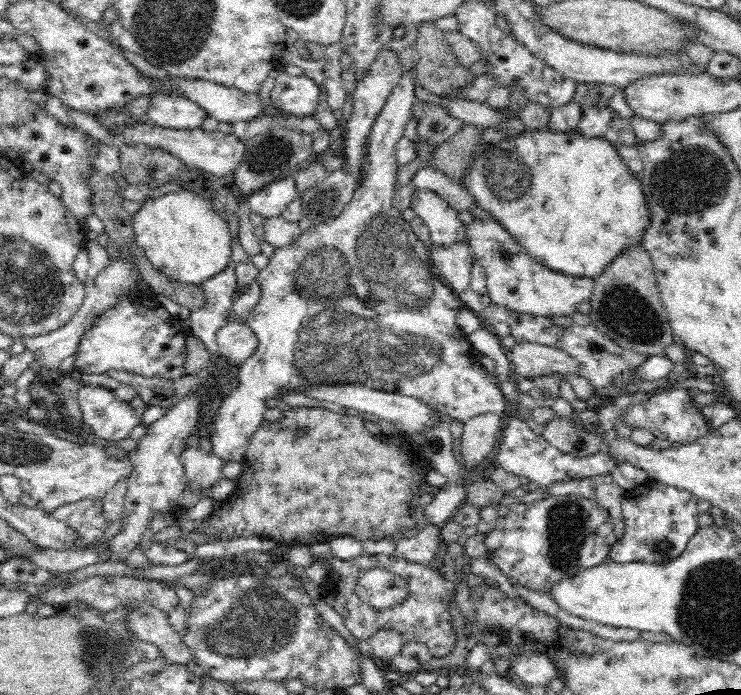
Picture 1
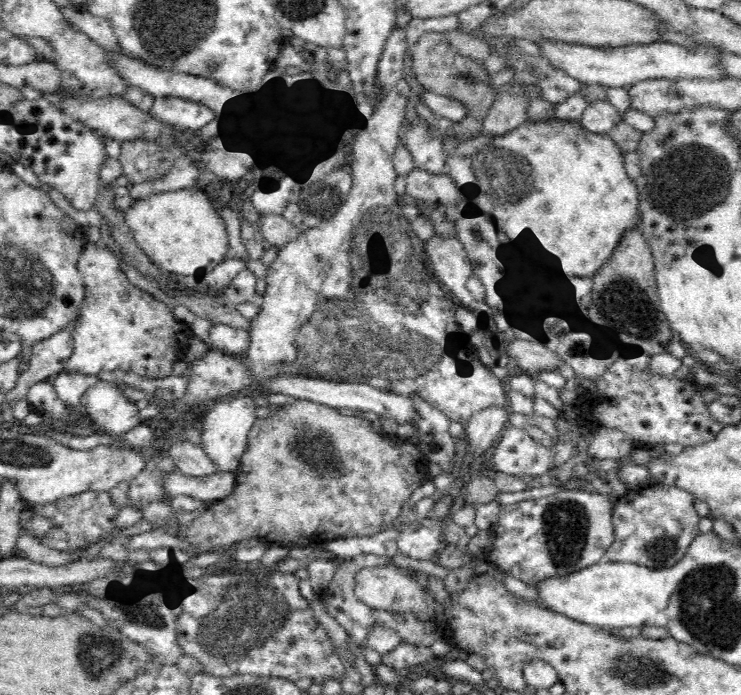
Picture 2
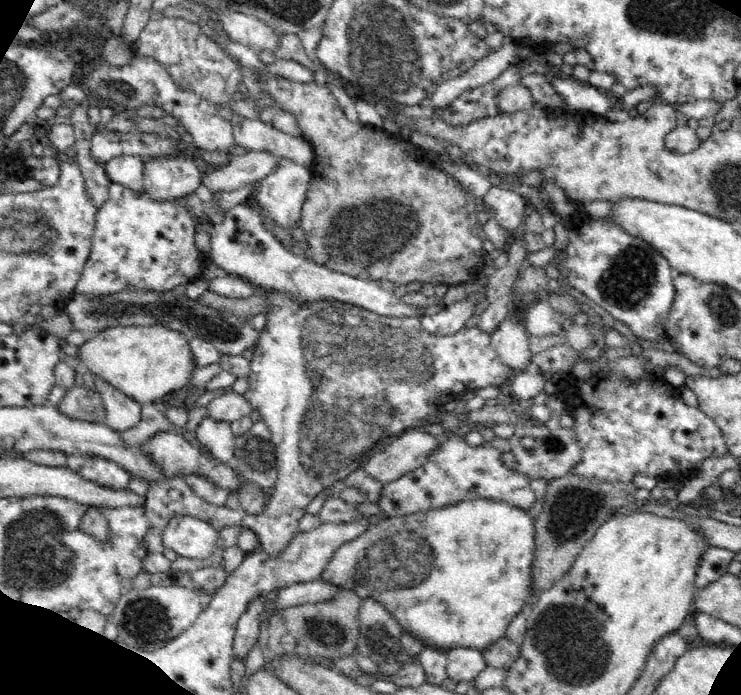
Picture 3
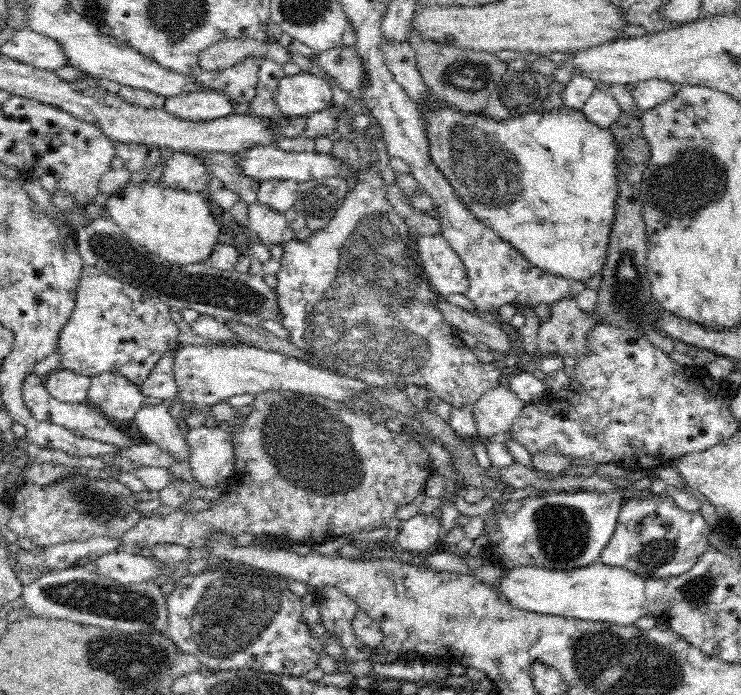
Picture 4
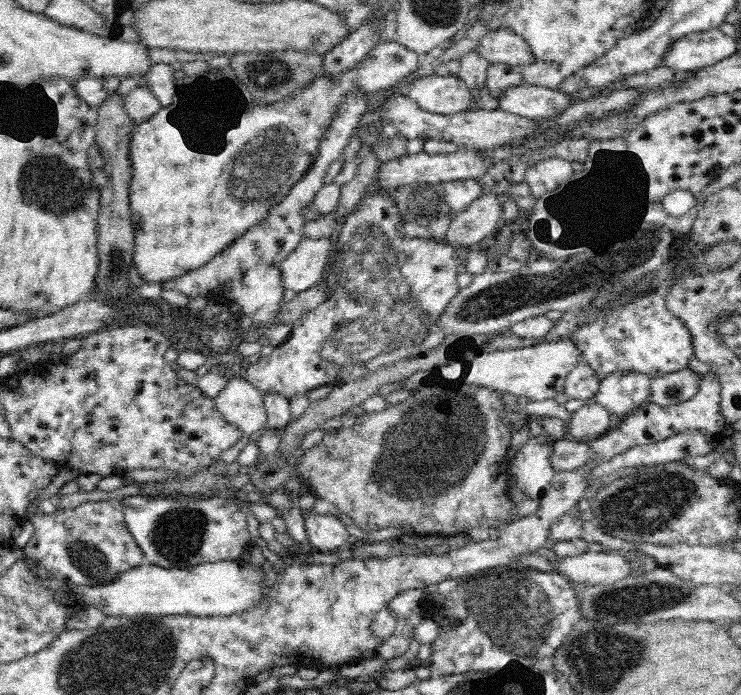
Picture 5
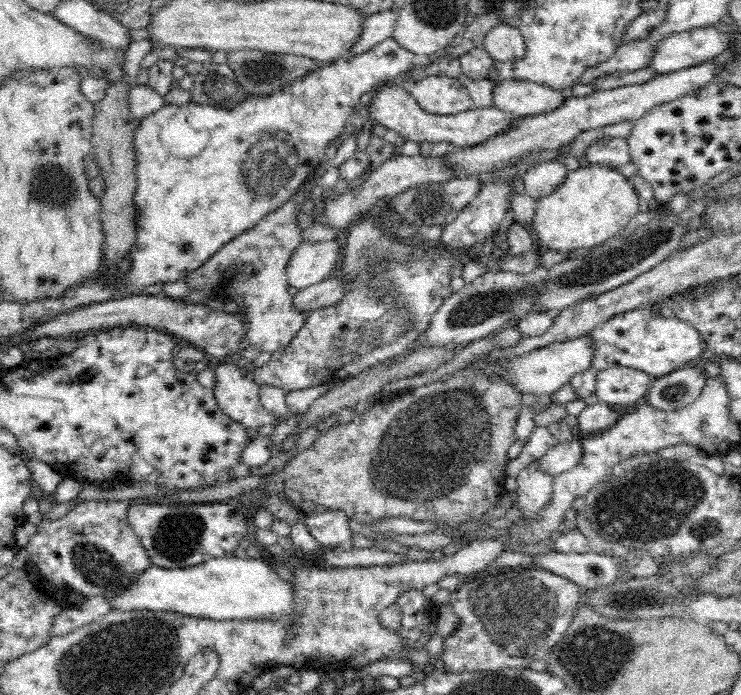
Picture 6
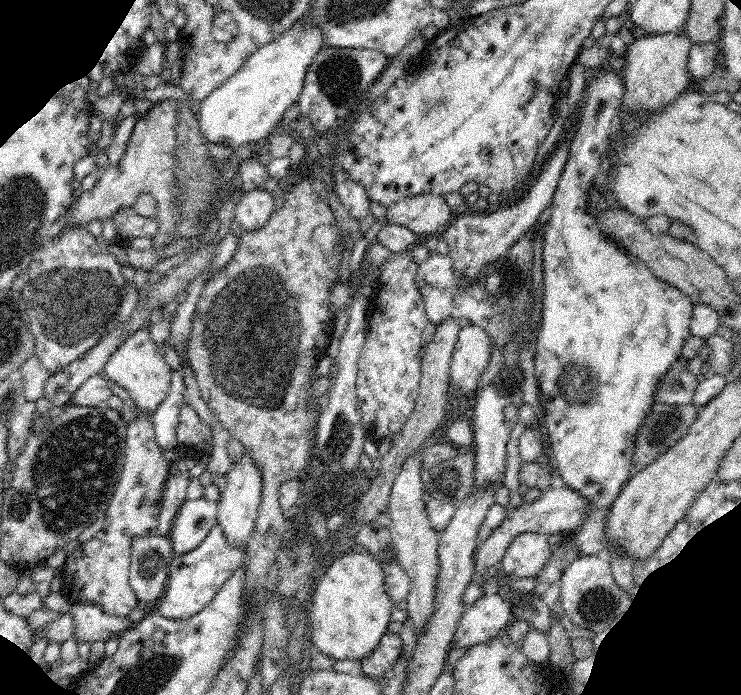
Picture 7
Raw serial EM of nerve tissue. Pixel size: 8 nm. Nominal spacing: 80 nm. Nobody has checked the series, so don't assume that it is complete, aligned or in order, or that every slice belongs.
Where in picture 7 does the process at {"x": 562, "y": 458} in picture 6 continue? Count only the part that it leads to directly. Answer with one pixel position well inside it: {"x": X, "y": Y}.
{"x": 164, "y": 419}

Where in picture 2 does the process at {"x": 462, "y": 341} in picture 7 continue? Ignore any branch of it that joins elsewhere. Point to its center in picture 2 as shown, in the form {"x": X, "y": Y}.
{"x": 451, "y": 268}

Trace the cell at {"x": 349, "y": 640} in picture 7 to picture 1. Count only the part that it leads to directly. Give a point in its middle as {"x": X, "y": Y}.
{"x": 187, "y": 242}

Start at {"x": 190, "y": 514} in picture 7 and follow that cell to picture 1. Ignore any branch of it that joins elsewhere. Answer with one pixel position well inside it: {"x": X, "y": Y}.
{"x": 107, "y": 418}

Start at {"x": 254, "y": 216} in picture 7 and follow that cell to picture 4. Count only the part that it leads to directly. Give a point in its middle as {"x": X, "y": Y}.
{"x": 417, "y": 534}

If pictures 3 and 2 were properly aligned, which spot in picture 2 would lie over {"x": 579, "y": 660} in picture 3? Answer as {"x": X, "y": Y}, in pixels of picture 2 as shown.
{"x": 702, "y": 173}

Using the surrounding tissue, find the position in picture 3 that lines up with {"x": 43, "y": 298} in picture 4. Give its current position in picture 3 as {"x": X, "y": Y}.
{"x": 60, "y": 235}

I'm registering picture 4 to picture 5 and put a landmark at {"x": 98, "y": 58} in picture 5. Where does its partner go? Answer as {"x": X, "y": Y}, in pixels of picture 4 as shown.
{"x": 642, "y": 58}

